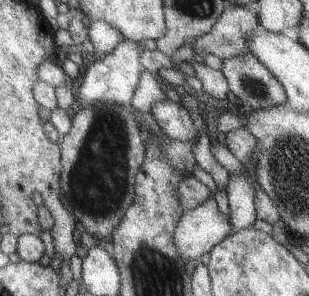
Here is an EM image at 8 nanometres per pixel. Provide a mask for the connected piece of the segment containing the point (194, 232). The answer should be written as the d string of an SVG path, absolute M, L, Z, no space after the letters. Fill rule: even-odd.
M214 198L186 212L178 226L176 244L186 260L200 260L200 256L212 252L220 242L234 234L230 216L224 216Z

